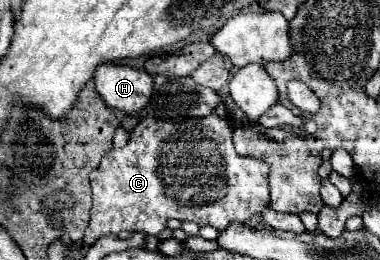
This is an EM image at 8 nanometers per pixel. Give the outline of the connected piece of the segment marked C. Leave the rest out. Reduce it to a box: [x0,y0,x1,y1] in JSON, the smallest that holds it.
[84,114,268,244]

